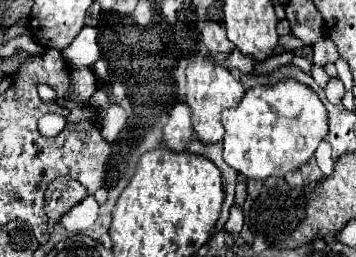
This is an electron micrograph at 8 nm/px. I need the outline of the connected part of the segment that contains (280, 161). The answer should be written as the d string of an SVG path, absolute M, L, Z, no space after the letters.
M282 81L272 87L254 87L246 91L240 105L234 109L222 111L222 127L224 127L224 161L236 169L246 179L268 179L268 177L284 177L290 171L300 169L310 161L314 155L318 143L328 135L328 123L326 123L326 107L322 107L322 101L316 97L316 93L294 81Z

